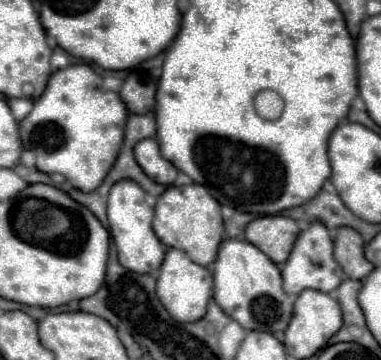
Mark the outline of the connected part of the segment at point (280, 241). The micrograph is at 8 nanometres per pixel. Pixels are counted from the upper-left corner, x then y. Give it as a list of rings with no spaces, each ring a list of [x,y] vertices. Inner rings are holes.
[[[260,216],[246,226],[246,240],[262,250],[272,262],[284,264],[292,252],[292,242],[300,232],[298,224],[286,216]]]

